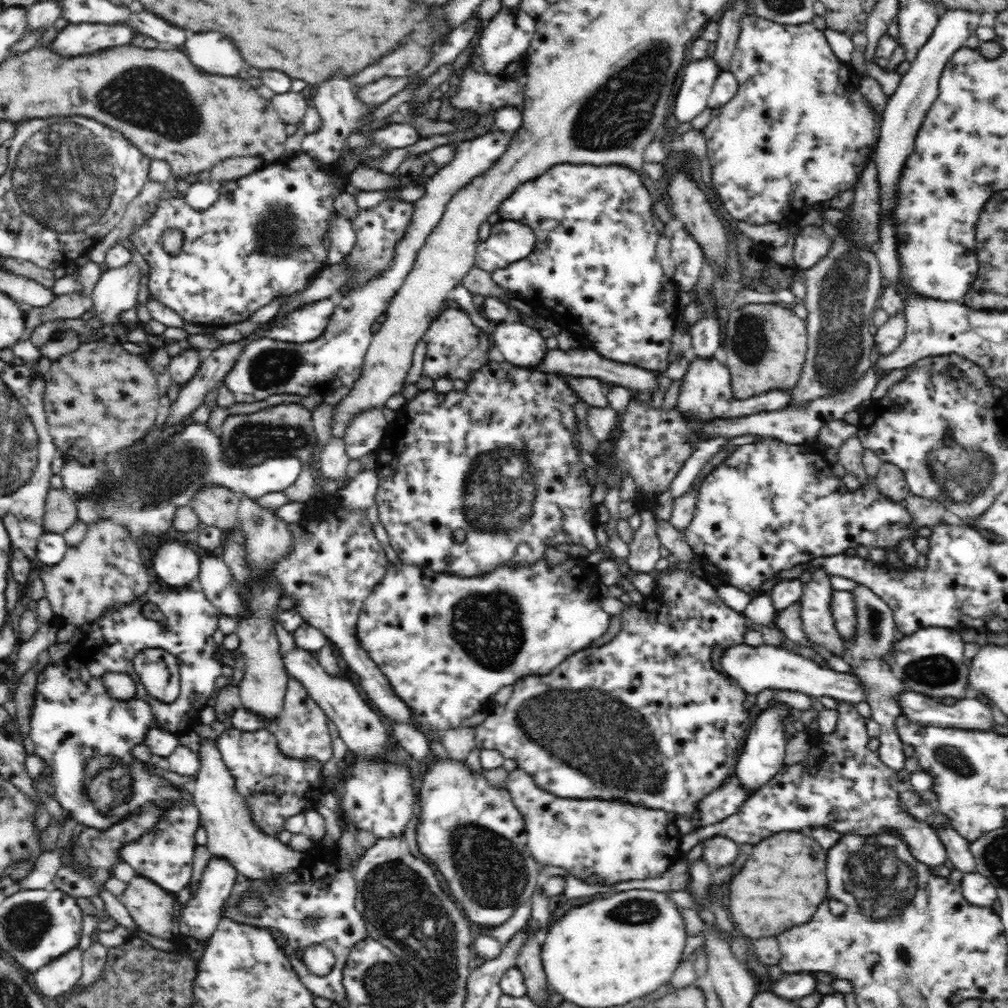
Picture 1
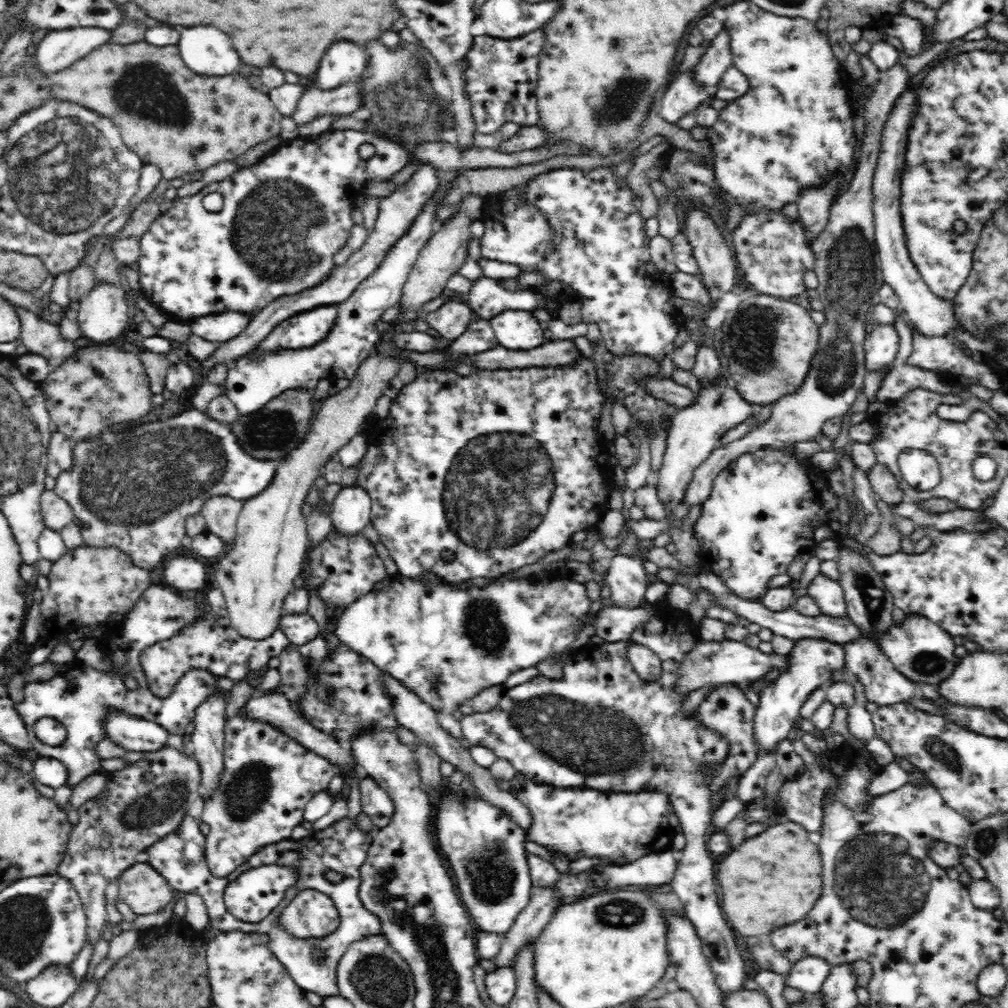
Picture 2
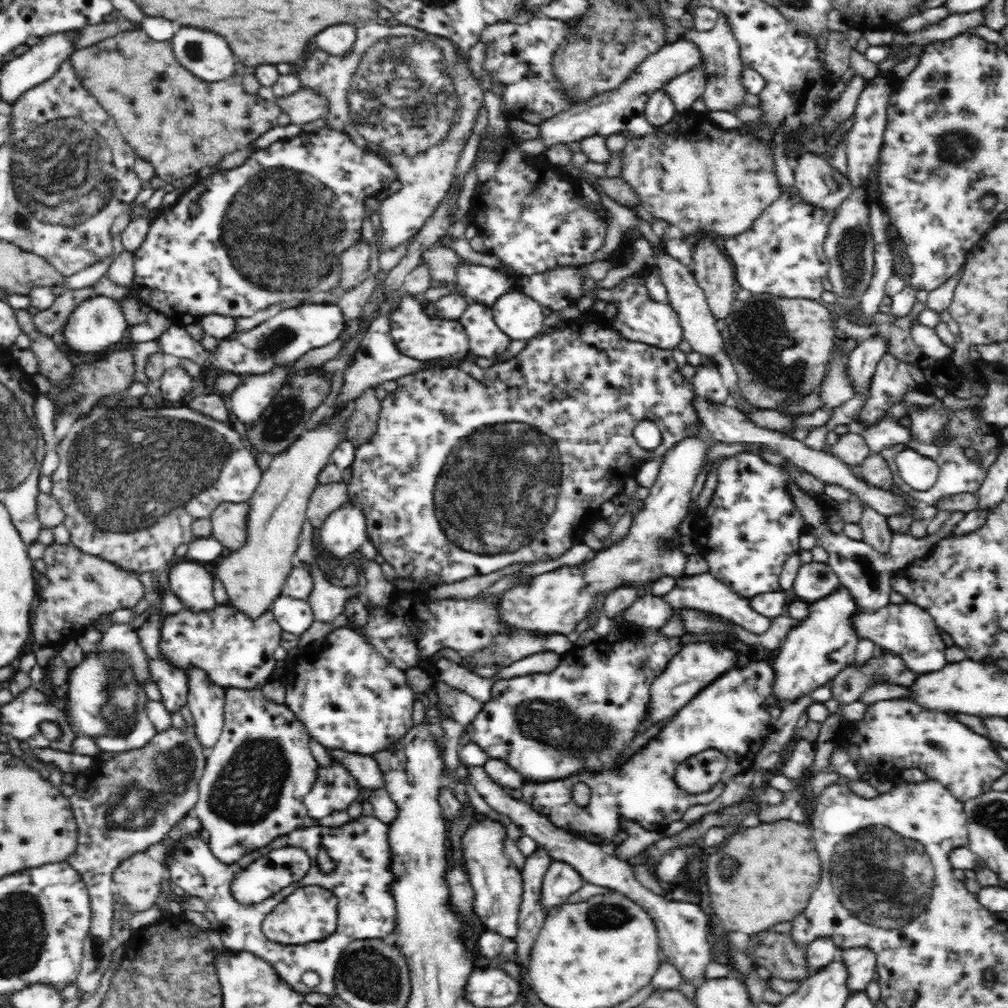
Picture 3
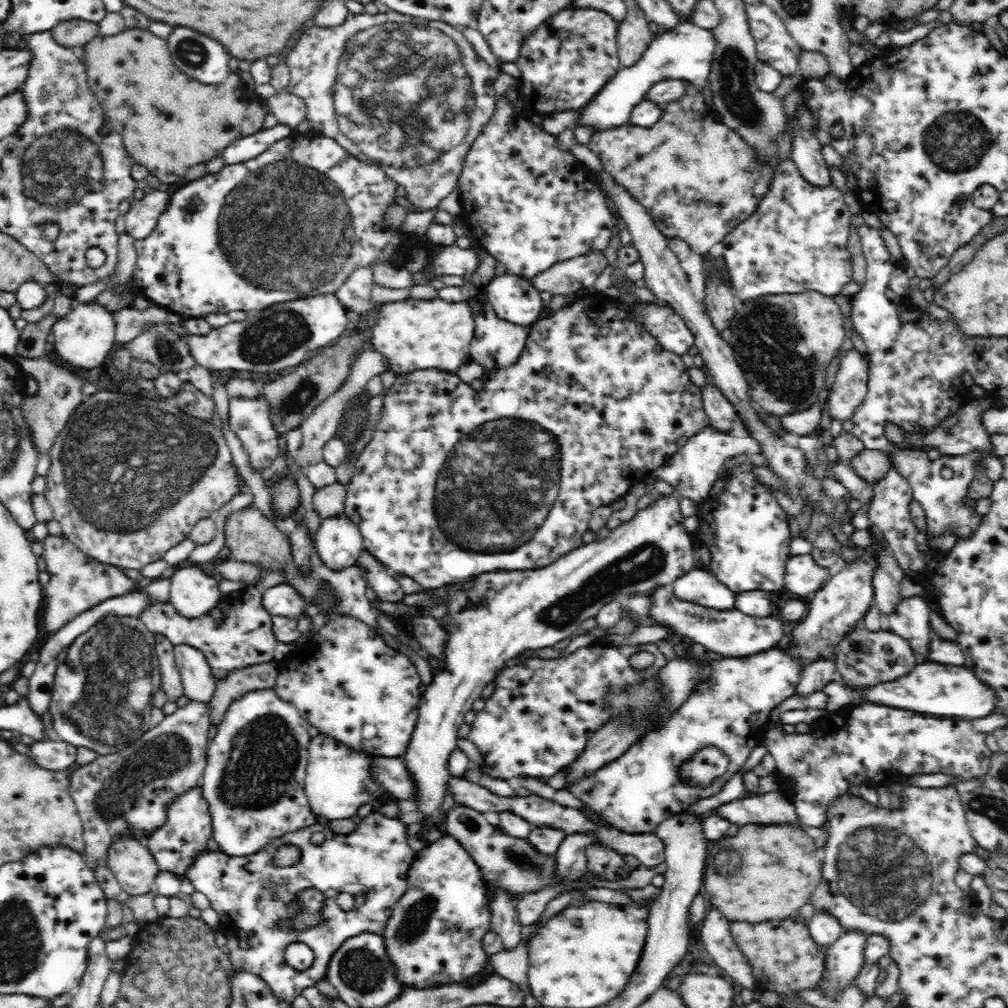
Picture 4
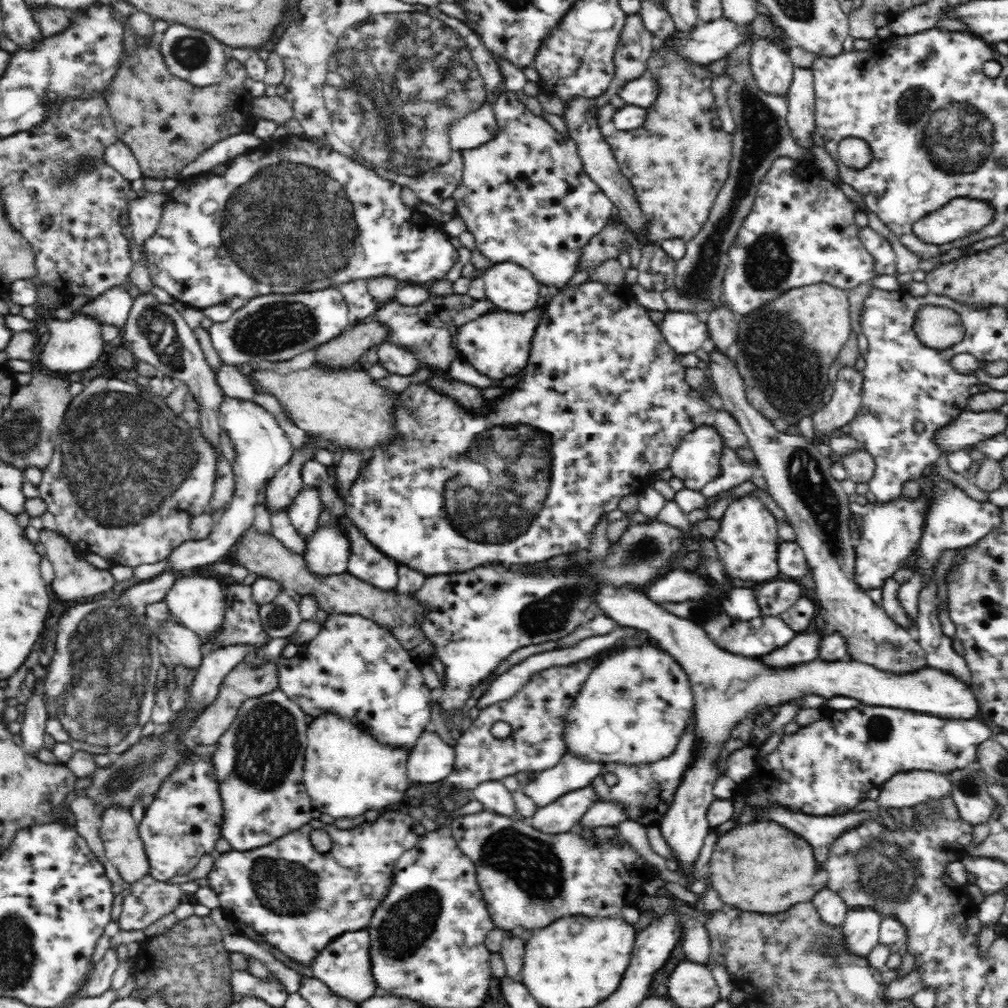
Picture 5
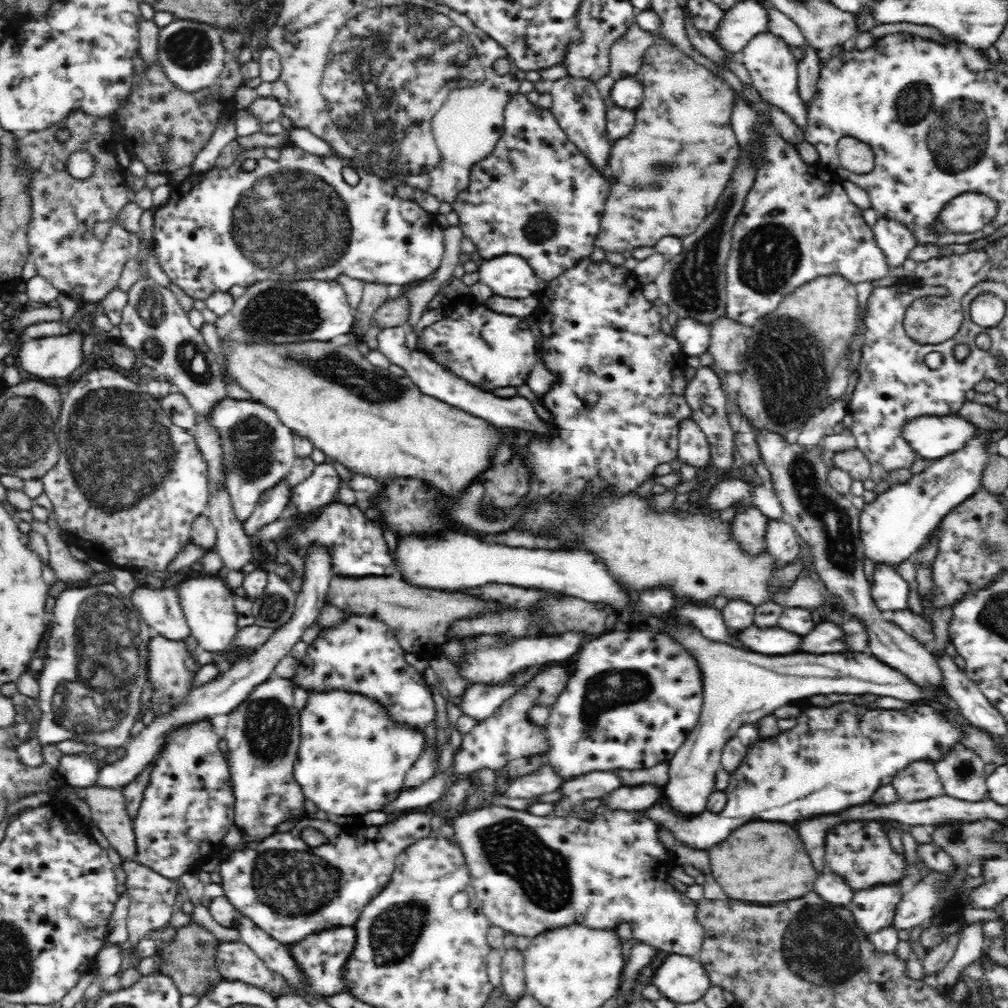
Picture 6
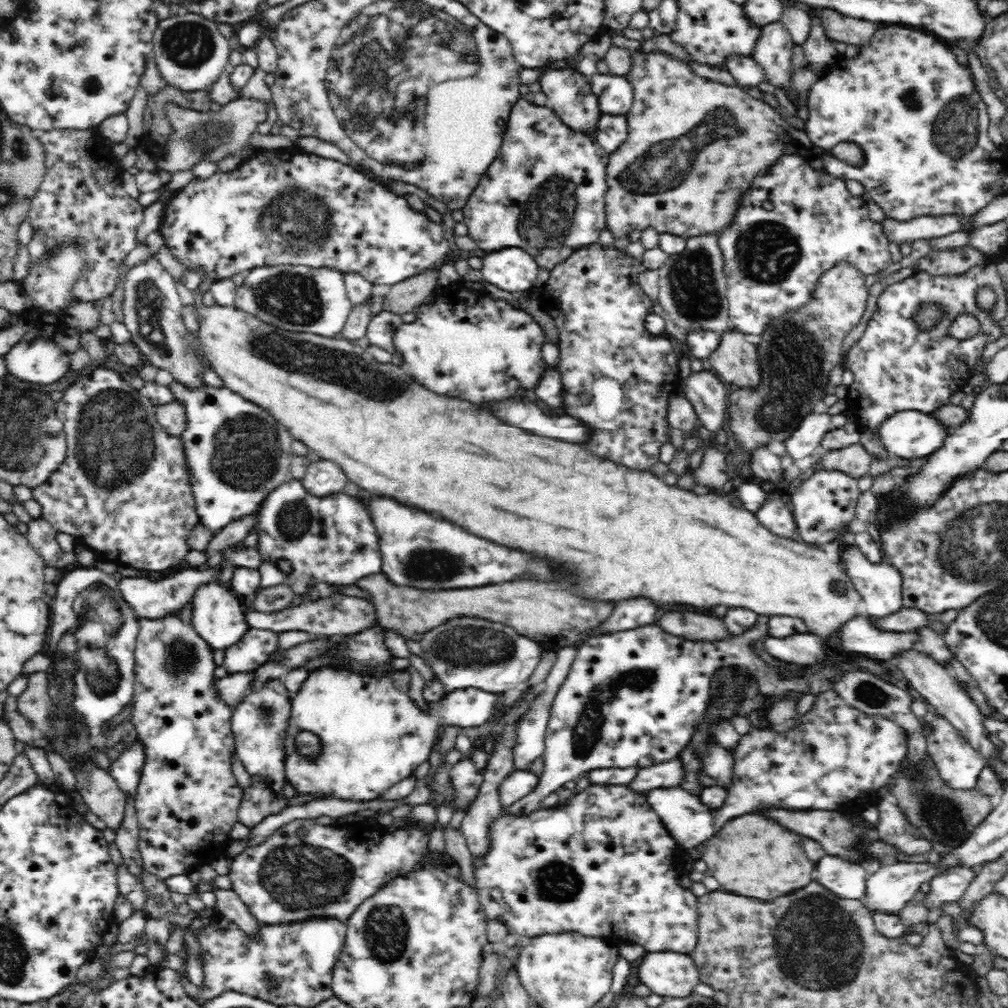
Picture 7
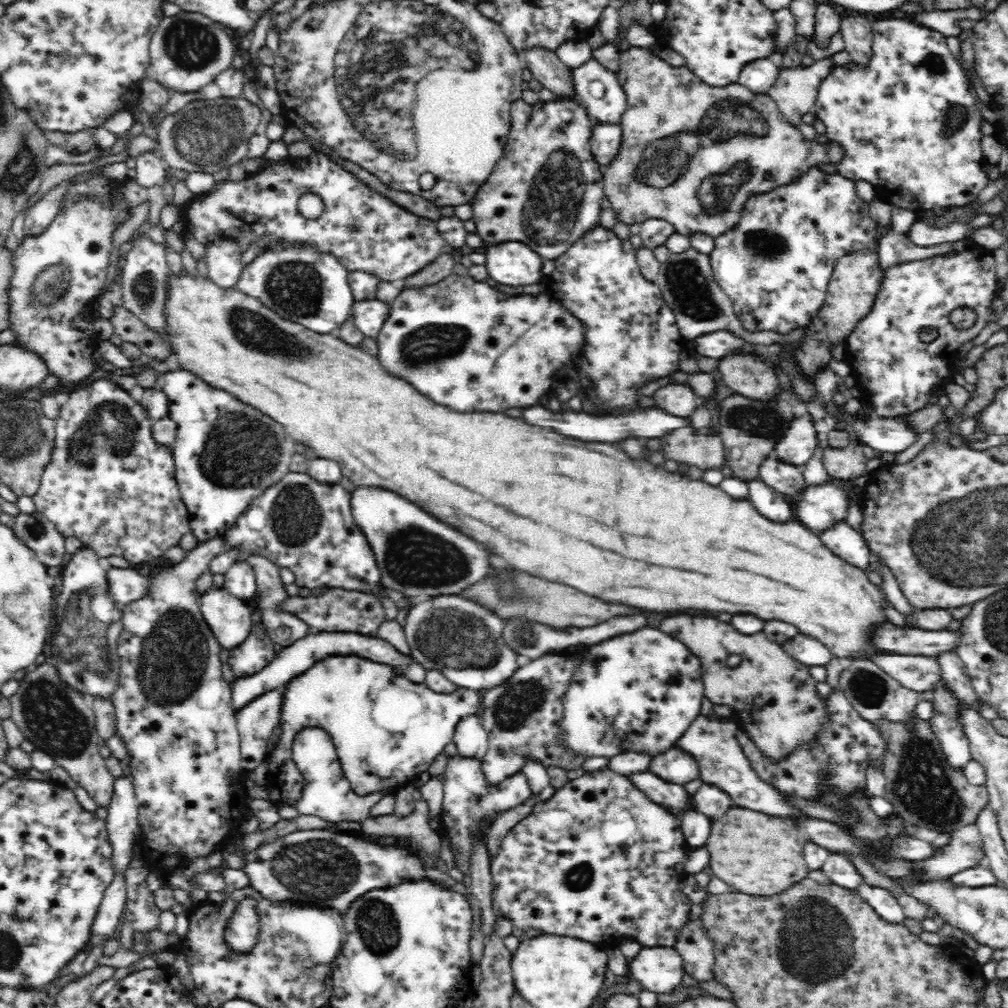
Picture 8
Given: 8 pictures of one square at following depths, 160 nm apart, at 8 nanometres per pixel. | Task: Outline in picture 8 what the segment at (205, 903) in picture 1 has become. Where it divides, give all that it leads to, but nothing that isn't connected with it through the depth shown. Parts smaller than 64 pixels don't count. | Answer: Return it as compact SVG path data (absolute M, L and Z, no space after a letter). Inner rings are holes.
M269 689L235 714L246 772L258 768L268 756L268 740L281 720L283 693L283 689Z

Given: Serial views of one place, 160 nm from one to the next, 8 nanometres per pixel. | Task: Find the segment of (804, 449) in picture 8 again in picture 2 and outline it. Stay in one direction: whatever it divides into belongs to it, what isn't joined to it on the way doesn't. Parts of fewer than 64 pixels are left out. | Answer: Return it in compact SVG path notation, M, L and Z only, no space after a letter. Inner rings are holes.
M878 325L868 334L864 351L866 369L872 371L891 366L899 351L900 338L892 326Z

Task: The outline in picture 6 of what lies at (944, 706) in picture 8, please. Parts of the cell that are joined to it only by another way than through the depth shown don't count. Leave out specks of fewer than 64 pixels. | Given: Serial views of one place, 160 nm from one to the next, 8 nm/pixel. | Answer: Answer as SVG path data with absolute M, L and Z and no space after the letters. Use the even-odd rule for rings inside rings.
M963 743L953 746L947 757L935 762L945 794L952 798L980 802L989 794L984 761Z

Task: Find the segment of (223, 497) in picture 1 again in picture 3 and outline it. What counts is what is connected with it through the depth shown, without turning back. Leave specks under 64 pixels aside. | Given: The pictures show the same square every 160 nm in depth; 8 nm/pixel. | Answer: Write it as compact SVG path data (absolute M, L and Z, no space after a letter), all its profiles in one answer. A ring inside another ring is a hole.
M220 503L209 516L212 536L230 550L238 550L246 542L247 503Z

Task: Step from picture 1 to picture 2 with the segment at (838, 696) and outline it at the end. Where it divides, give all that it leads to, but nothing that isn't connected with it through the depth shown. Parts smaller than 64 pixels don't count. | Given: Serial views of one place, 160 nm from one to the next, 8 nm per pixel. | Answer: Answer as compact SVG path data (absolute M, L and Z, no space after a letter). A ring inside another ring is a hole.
M726 640L720 642L700 642L685 656L683 673L677 682L681 692L691 692L704 688L708 684L754 684L764 680L765 676L774 669L781 672L789 664L788 655L776 654L774 651L764 653L758 648L750 648L745 641Z

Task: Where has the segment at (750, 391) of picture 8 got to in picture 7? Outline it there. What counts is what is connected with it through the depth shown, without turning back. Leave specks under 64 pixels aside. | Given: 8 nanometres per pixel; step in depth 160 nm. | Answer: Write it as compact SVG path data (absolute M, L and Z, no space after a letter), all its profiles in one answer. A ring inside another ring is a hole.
M735 330L720 334L720 346L710 356L712 369L730 384L742 388L754 388L760 384L760 364L756 356L756 346L746 340L743 333Z

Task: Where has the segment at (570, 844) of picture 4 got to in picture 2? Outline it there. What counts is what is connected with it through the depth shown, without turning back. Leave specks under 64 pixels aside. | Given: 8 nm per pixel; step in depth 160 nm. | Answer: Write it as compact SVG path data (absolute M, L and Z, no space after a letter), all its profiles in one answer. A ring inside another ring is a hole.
M533 888L529 903L517 916L511 930L503 935L498 955L490 960L494 966L490 966L488 971L516 966L518 954L522 954L522 950L528 946L535 946L540 933L548 926L560 903L551 888Z

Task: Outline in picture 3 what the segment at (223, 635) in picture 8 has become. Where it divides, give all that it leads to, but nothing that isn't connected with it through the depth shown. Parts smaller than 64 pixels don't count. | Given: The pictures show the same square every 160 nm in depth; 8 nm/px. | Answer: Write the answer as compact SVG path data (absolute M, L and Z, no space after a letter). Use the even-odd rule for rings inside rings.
M178 559L170 564L169 592L176 594L189 609L212 610L217 607L212 594L214 577L198 562Z

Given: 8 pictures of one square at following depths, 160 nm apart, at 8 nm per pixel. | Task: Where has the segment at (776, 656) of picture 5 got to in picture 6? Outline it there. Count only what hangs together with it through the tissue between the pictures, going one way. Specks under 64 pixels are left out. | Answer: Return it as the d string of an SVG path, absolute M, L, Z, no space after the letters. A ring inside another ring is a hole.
M832 622L818 624L810 634L804 636L804 652L806 654L834 654L847 650L847 643L844 642L843 629Z

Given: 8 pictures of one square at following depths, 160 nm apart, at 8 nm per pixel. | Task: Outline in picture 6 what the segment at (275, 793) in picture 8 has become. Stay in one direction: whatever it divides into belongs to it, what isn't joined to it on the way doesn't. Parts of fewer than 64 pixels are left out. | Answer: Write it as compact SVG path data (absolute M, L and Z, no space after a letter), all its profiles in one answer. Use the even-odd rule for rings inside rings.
M545 664L528 667L520 671L510 680L504 682L502 686L489 686L489 684L473 684L462 696L462 703L458 704L462 708L464 715L476 718L478 723L490 719L495 714L496 708L516 694L524 685L528 684L538 674ZM333 690L323 693L310 693L307 705L300 711L300 724L301 724L301 739L297 754L297 759L294 763L294 778L300 784L301 790L306 799L314 802L319 810L328 812L330 814L338 814L338 816L350 816L350 814L368 814L368 812L382 812L384 806L388 806L399 794L404 790L404 779L408 770L412 768L412 764L418 760L420 752L424 750L424 733L420 729L412 729L408 725L402 725L392 722L386 709L380 703L374 701L360 694L350 694L340 690Z

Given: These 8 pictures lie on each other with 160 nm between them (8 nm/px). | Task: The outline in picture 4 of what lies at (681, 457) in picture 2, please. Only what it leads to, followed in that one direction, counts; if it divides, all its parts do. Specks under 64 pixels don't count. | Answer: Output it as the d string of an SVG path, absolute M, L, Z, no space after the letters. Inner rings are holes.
M675 489L669 494L657 494L656 500L654 500L650 506L638 509L628 522L623 522L618 528L611 530L607 538L601 541L594 540L593 543L587 545L583 544L580 548L575 548L568 552L568 554L561 556L558 560L553 561L552 564L544 565L544 568L538 568L538 570L516 570L516 572L502 572L502 570L486 572L486 574L480 574L480 576L474 578L474 580L476 580L476 586L474 586L472 590L460 590L458 586L452 586L452 588L450 588L450 594L448 594L448 598L444 600L444 602L448 602L448 616L438 620L439 624L442 624L442 628L448 632L449 636L445 648L445 666L444 669L433 675L433 681L426 687L424 694L422 694L418 708L416 728L414 728L414 732L412 732L411 742L408 743L407 751L400 756L400 759L402 759L404 765L406 765L406 769L408 769L408 773L410 773L410 777L412 777L412 781L416 783L416 794L412 794L411 800L416 803L418 811L423 814L423 820L412 824L411 828L410 841L413 843L412 848L415 855L428 846L431 841L443 835L442 825L445 822L445 813L443 812L442 802L444 796L448 792L448 781L452 778L452 774L448 768L448 759L452 751L458 749L458 728L460 728L461 724L465 723L464 713L468 712L470 708L473 708L474 701L480 698L482 689L487 684L493 682L496 672L510 665L512 658L516 658L525 650L541 649L549 646L553 647L554 644L564 640L564 638L567 640L571 639L575 636L576 630L580 628L580 624L582 624L586 618L595 619L599 614L598 610L601 610L605 604L612 602L612 600L618 598L618 596L622 596L622 594L636 594L636 592L648 592L650 588L656 588L656 586L663 587L671 585L677 578L684 576L684 574L694 569L694 564L697 564L697 562L694 562L696 545L695 542L690 542L690 538L688 538L690 533L684 526L685 516L680 512L680 499L681 496Z

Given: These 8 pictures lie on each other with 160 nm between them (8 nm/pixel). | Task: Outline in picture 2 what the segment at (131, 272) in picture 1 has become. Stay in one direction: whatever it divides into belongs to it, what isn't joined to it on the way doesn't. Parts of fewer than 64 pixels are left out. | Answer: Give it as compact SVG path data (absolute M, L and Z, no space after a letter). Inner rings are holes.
M97 282L79 302L77 314L82 336L103 344L125 332L129 308L126 292L118 282Z

